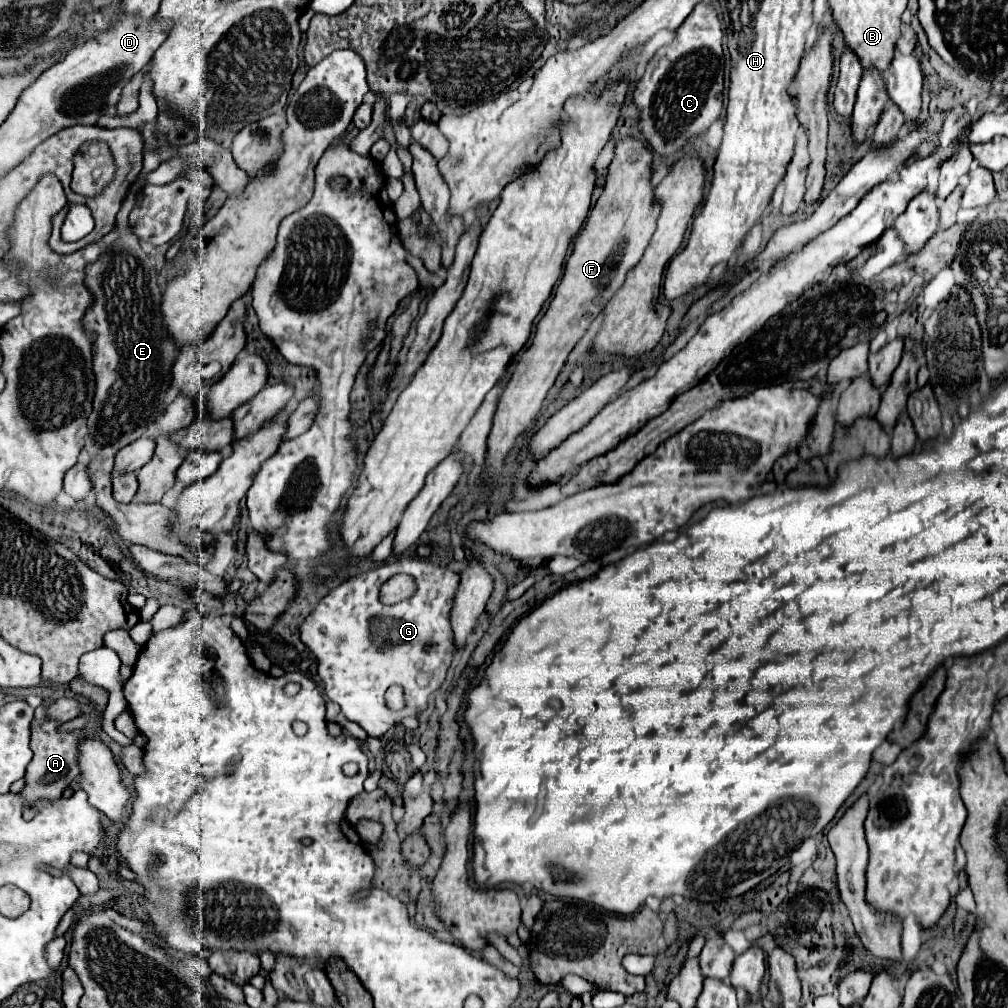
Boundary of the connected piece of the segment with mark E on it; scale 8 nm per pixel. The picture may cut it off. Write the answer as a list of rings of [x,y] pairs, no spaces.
[[[121,234],[111,246],[103,250],[103,256],[95,260],[95,264],[87,266],[87,288],[93,294],[93,304],[87,308],[81,324],[83,328],[93,334],[95,342],[91,344],[93,352],[93,372],[95,372],[95,400],[93,400],[93,414],[87,418],[89,434],[85,436],[85,450],[91,454],[91,462],[87,464],[87,474],[93,484],[93,492],[97,494],[97,506],[113,520],[117,534],[131,544],[143,544],[157,552],[183,556],[187,560],[195,560],[197,564],[205,564],[209,558],[209,552],[203,552],[201,556],[189,552],[183,544],[177,540],[171,540],[167,536],[167,510],[161,504],[119,504],[111,496],[111,470],[113,460],[119,448],[135,442],[141,438],[149,426],[151,420],[155,420],[157,406],[163,404],[165,394],[171,384],[171,366],[177,358],[177,344],[167,336],[161,316],[159,316],[159,300],[161,300],[161,288],[157,284],[157,272],[153,264],[149,262],[149,256],[143,252],[139,238],[135,234]]]

